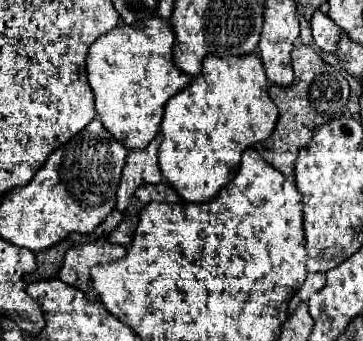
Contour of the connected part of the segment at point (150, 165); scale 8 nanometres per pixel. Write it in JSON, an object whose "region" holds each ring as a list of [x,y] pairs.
{"region":[[[158,133],[146,149],[128,153],[128,161],[126,161],[126,167],[122,171],[122,181],[120,181],[118,193],[116,193],[116,209],[118,211],[124,211],[128,207],[130,197],[134,195],[134,191],[140,185],[162,183],[162,173],[158,167],[160,143],[162,143],[162,135]]]}

